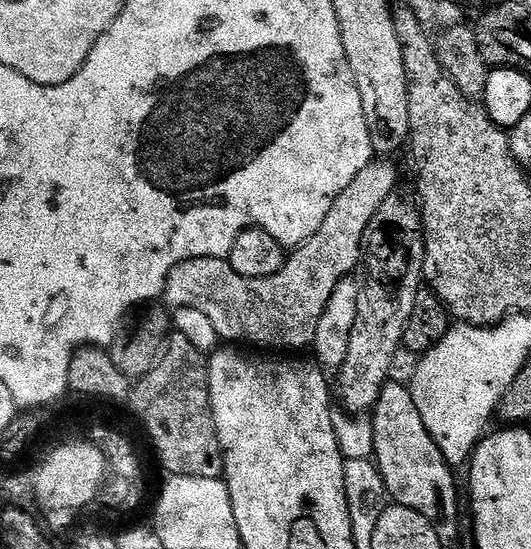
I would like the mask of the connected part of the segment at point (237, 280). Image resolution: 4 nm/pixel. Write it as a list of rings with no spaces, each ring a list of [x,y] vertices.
[[[360,173],[346,190],[337,198],[333,203],[332,209],[327,213],[326,220],[323,221],[322,227],[316,232],[310,240],[302,243],[300,246],[293,248],[291,252],[287,254],[284,265],[274,275],[266,275],[265,277],[247,277],[246,275],[238,275],[238,271],[234,271],[231,260],[222,257],[195,257],[189,261],[184,261],[178,265],[168,277],[168,282],[164,288],[163,300],[167,302],[173,310],[177,309],[197,309],[202,311],[206,315],[210,315],[210,319],[214,323],[218,332],[220,332],[221,338],[228,343],[244,343],[240,341],[249,341],[249,346],[259,347],[264,351],[288,351],[284,349],[304,349],[313,344],[315,336],[318,335],[318,325],[322,320],[323,312],[326,311],[327,304],[330,303],[332,294],[334,293],[338,284],[342,283],[346,278],[349,278],[357,267],[358,263],[364,257],[365,242],[367,240],[367,234],[370,230],[370,225],[373,222],[374,217],[377,215],[382,203],[386,201],[386,189],[388,189],[390,181],[368,181],[368,173]]]

